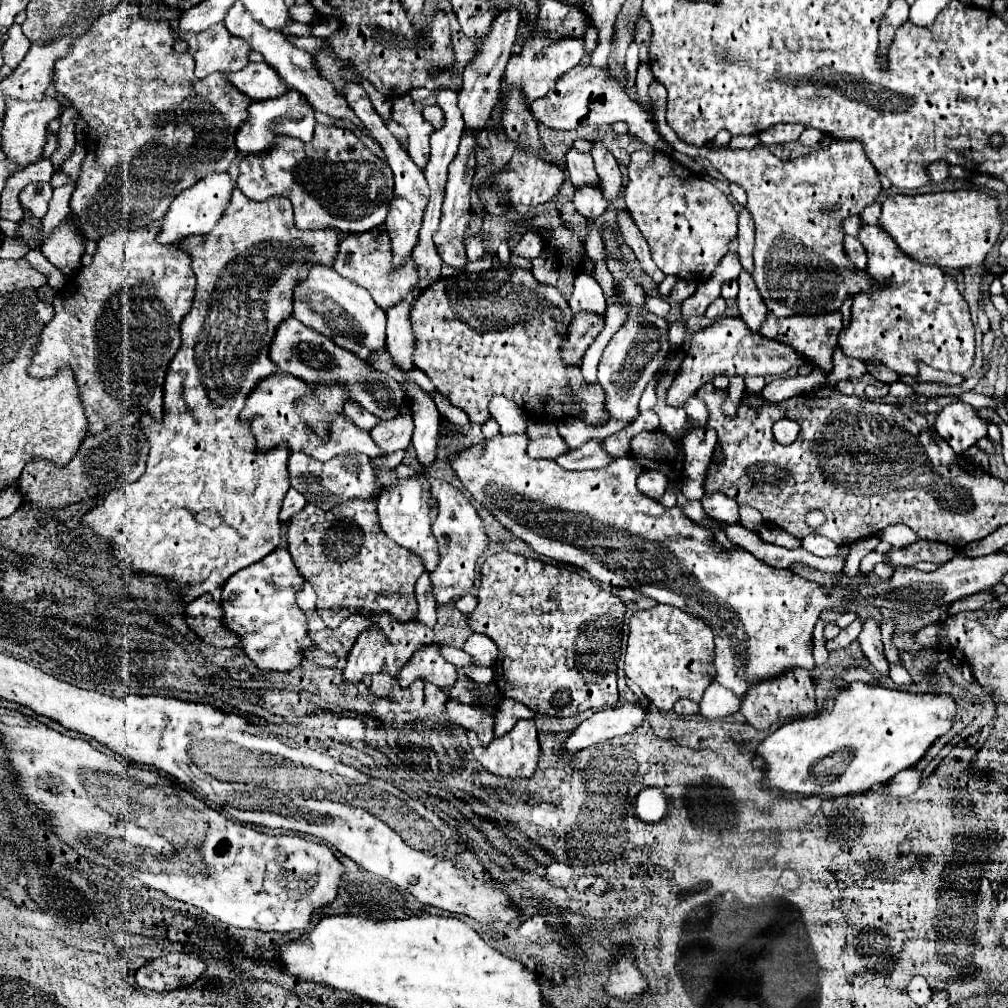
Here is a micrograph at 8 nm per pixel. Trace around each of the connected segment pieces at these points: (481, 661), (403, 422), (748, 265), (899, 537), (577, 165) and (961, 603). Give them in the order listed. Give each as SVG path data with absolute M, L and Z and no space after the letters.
M471 634L463 646L463 650L471 656L473 666L479 668L487 668L495 664L495 656L497 656L497 648L495 642L483 634Z
M405 396L401 414L391 422L379 422L371 430L371 438L385 454L393 454L395 450L405 450L411 444L413 434L413 416L409 408L409 398Z
M743 210L739 214L739 234L737 234L737 240L739 240L739 258L741 258L741 264L743 264L743 270L751 272L753 268L753 224L751 224L751 216L747 216L747 210Z
M891 526L891 528L883 529L880 532L880 539L890 543L895 548L904 548L919 540L911 532L911 528L903 528L903 526Z
M569 146L565 152L565 162L567 162L567 168L569 168L575 188L579 188L579 184L593 184L597 180L597 172L595 172L591 154L579 152L573 146Z
M981 592L981 594L973 594L973 596L967 596L963 600L957 600L953 604L947 606L947 614L955 615L957 612L963 612L963 610L981 610L987 602L991 602L995 596L991 592Z

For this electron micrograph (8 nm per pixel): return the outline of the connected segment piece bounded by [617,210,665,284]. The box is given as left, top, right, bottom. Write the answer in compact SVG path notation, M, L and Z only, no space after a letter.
M617 210L617 224L621 228L621 234L627 242L627 246L633 250L633 254L637 256L637 260L641 262L641 268L649 274L649 278L655 282L655 284L661 284L665 280L665 274L655 266L655 262L651 260L651 254L649 254L649 246L643 238L643 234L639 232L637 224L633 222L633 218L629 216L627 210Z

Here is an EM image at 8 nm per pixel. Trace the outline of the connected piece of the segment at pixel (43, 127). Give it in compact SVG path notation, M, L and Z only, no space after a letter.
M45 96L43 100L31 100L31 102L21 102L21 100L7 100L7 114L3 118L3 128L1 128L1 150L3 154L13 162L23 168L29 164L35 164L41 158L45 140L47 140L47 124L61 114L61 106L57 100Z

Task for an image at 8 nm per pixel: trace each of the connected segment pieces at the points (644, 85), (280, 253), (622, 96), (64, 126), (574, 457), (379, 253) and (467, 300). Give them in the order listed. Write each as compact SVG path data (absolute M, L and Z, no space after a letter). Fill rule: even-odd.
M639 62L635 82L637 82L637 94L639 94L639 98L641 98L641 102L643 102L643 106L645 106L645 108L651 108L651 104L649 104L649 96L647 96L647 88L649 88L651 80L655 80L655 76L653 76L653 72L651 72L649 64Z
M235 188L233 190L233 194L231 194L231 204L227 206L227 210L223 212L223 216L221 216L221 220L217 222L217 226L207 234L207 236L191 236L191 238L187 238L187 240L183 240L183 248L185 248L185 252L191 256L191 268L193 268L193 272L197 274L197 290L195 290L195 298L193 298L193 308L189 310L189 314L183 318L183 322L181 322L181 348L179 348L179 352L175 354L175 358L171 360L171 368L167 370L167 380L165 380L165 412L163 412L163 422L155 422L155 420L151 420L151 416L141 416L141 426L143 426L143 432L145 432L145 438L147 438L147 444L149 444L149 456L147 456L147 468L145 468L145 472L143 472L143 476L139 478L139 480L135 480L135 482L131 482L131 484L127 484L127 486L123 486L123 488L119 488L119 490L115 490L115 492L111 492L107 498L105 498L105 502L101 504L101 508L93 508L89 514L85 514L83 516L83 522L85 522L85 526L89 526L101 540L105 540L107 544L111 544L111 552L113 552L113 556L119 560L119 566L127 572L127 570L133 570L133 572L143 572L143 574L151 574L151 576L161 576L163 580L167 580L167 582L175 582L177 584L177 590L179 590L179 594L181 594L181 600L183 602L191 602L191 600L195 600L195 598L199 598L199 596L203 596L203 594L211 594L213 598L215 598L215 602L219 602L219 592L221 592L221 586L227 582L227 578L229 576L233 576L235 572L239 572L241 568L247 568L247 566L251 566L251 564L255 564L255 562L259 562L261 558L265 558L267 554L271 554L277 546L279 546L279 538L281 538L281 522L279 522L279 504L281 504L281 500L283 500L283 496L287 494L287 490L289 490L289 480L287 480L287 456L289 456L289 452L287 452L287 448L273 448L271 452L267 452L267 454L257 454L256 449L256 440L250 430L250 421L249 420L241 420L239 418L239 412L243 410L243 404L245 404L245 400L247 400L247 392L251 392L251 388L255 388L255 384L259 382L259 380L263 380L265 376L271 376L271 372L277 372L279 368L275 368L275 364L271 364L271 360L269 360L269 356L267 356L267 348L269 348L269 344L271 344L271 336L273 336L273 330L287 318L287 316L291 316L291 290L293 290L293 284L295 284L295 280L293 280L292 276L292 267L293 260L295 260L295 264L297 262L301 262L301 258L303 258L303 262L321 262L321 264L327 264L327 250L331 248L331 244L335 244L335 242L331 242L331 238L333 238L333 234L331 234L331 230L307 230L307 232L303 232L303 230L297 230L295 228L295 224L293 224L293 212L291 212L291 202L287 200L287 198L271 198L271 200L265 200L265 202L253 202L253 200L249 200L247 196L243 196L241 192L239 192L239 188ZM263 240L273 240L275 244L281 244L281 246L263 246L261 248L261 252L253 252L253 246L259 246L259 242L263 242ZM283 246L291 246L289 250L289 254L287 256L291 256L285 261L285 265L283 266L283 260L281 258L285 258L285 248ZM251 252L253 252L253 260L247 264L247 254L251 256ZM251 288L259 288L261 290L261 294L253 294L251 292Z
M579 66L567 72L557 84L547 92L547 96L535 100L531 104L533 118L551 130L573 130L579 124L613 124L613 122L627 122L629 132L643 144L649 144L655 150L671 154L671 144L667 144L657 132L651 112L637 106L629 96L625 94L623 86L611 78L611 70L603 68L591 68L591 66Z
M65 108L61 114L61 128L57 132L59 148L49 158L55 172L59 172L59 166L71 156L75 148L75 118L77 118L77 112L73 108Z
M589 438L583 446L561 454L559 466L565 470L591 470L591 468L605 468L615 458L605 452L603 440Z
M381 224L381 226L371 228L367 232L361 232L361 234L347 234L339 242L339 250L337 250L337 256L333 260L333 268L339 274L345 274L347 278L351 278L355 284L363 286L371 294L375 304L381 310L387 312L401 298L405 298L415 288L415 284L419 280L417 266L415 266L411 256L405 258L401 268L395 268L395 270L393 270L391 258L393 258L393 252L391 252L391 242L389 242L389 234L387 234L387 226Z
M499 268L485 272L459 272L451 278L427 286L411 304L411 326L415 334L413 364L421 368L435 388L449 396L471 422L483 424L489 418L487 404L495 394L507 396L535 420L561 420L583 412L591 426L607 422L603 416L603 388L587 386L579 368L569 368L559 360L559 344L571 324L573 314L563 294L553 286L539 284L529 270ZM493 316L511 316L511 322L495 322Z

